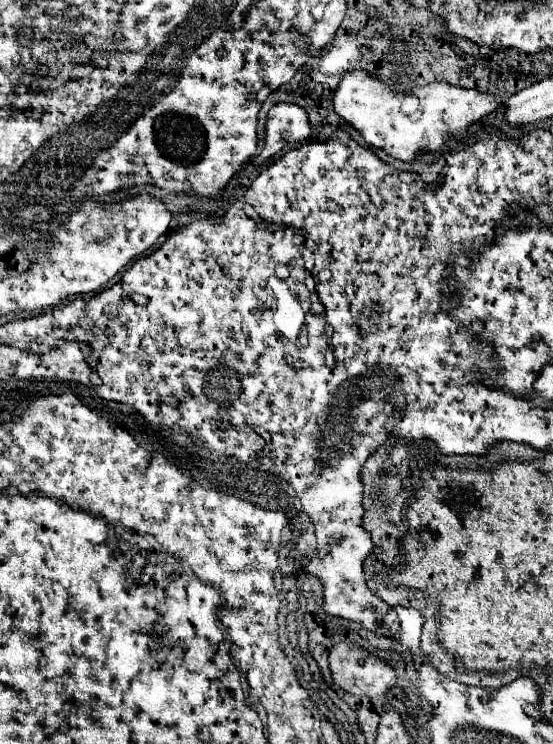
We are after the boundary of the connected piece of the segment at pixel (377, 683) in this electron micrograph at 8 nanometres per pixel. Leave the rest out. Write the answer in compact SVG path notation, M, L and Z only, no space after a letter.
M342 641L328 655L332 681L354 695L386 695L394 683L394 669L368 655L364 649Z

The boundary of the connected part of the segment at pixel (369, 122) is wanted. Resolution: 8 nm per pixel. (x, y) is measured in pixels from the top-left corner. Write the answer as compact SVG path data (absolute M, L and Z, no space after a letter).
M368 71L346 73L332 99L334 111L360 131L370 147L378 147L400 161L416 161L422 153L436 153L446 139L460 135L468 125L490 115L498 107L492 95L480 95L446 83L416 87L406 95L394 93Z

